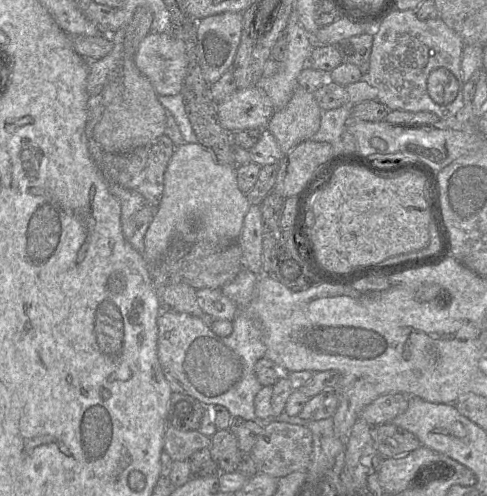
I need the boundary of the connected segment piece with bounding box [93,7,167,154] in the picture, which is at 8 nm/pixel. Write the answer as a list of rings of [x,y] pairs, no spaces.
[[[137,7],[132,21],[125,27],[124,50],[119,64],[107,76],[101,95],[103,112],[93,128],[96,143],[106,152],[126,154],[145,146],[164,135],[167,116],[166,109],[158,100],[153,85],[138,69],[135,54],[141,41],[151,33],[152,11]]]

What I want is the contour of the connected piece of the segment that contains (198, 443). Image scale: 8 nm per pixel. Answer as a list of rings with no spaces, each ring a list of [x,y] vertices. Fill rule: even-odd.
[[[167,426],[164,438],[164,451],[173,461],[185,461],[195,452],[210,448],[211,438],[198,430],[182,431]]]

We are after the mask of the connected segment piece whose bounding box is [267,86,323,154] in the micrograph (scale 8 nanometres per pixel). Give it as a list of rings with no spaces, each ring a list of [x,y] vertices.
[[[299,86],[288,104],[273,114],[267,129],[286,154],[312,138],[320,127],[322,112],[313,93]]]

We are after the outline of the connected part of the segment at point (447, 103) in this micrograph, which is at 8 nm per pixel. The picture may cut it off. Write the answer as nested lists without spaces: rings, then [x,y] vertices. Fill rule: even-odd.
[[[394,10],[376,27],[367,31],[373,35],[369,70],[363,79],[378,91],[377,100],[390,110],[431,112],[441,121],[454,121],[464,106],[462,52],[465,46],[461,37],[439,17],[421,20],[414,10]]]

